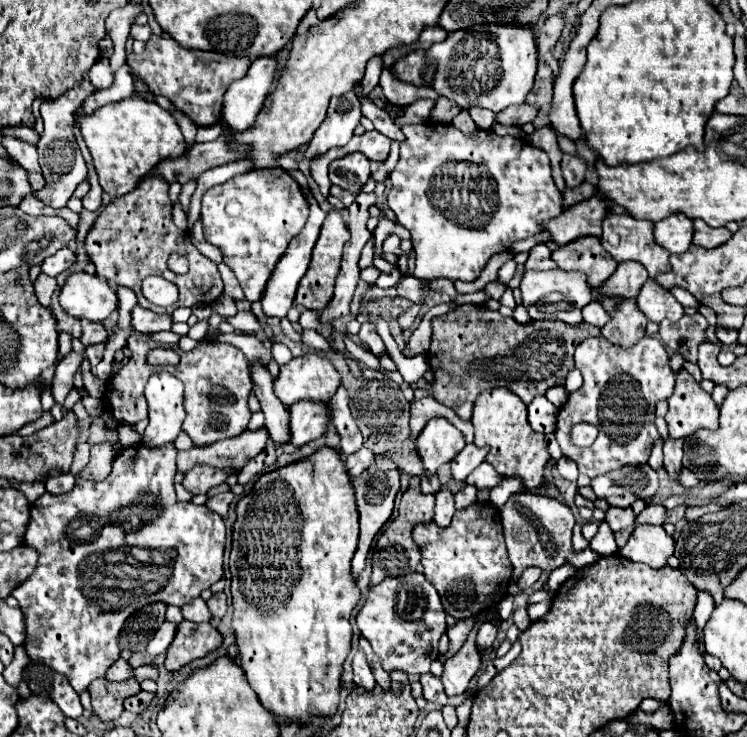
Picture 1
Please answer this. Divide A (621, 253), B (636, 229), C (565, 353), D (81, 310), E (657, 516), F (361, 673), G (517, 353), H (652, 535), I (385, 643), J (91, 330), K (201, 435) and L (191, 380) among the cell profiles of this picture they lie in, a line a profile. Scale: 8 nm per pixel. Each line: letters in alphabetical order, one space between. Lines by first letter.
A B
C G
D
E
F
H
I
J
K L

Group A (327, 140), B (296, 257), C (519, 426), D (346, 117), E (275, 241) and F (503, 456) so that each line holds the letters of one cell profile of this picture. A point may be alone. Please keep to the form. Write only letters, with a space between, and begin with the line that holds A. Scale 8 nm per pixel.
A D
B
C F
E

